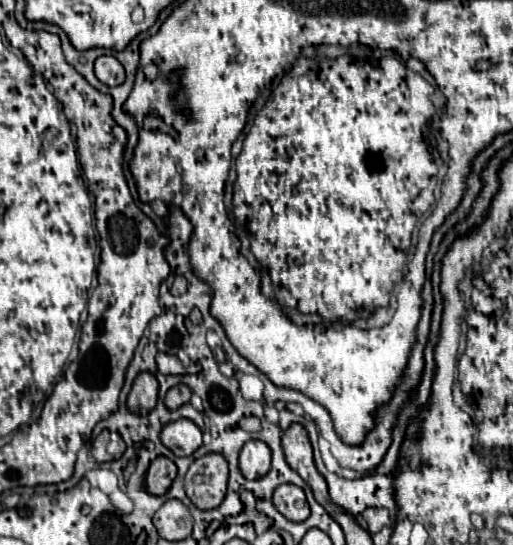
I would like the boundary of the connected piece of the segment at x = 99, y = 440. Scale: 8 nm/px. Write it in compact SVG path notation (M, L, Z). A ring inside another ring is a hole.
M104 429L104 431L94 439L94 443L92 443L92 455L94 455L94 459L96 459L98 463L106 463L106 461L112 461L112 459L114 459L114 457L108 455L108 451L106 451L108 441L110 441L110 433Z

